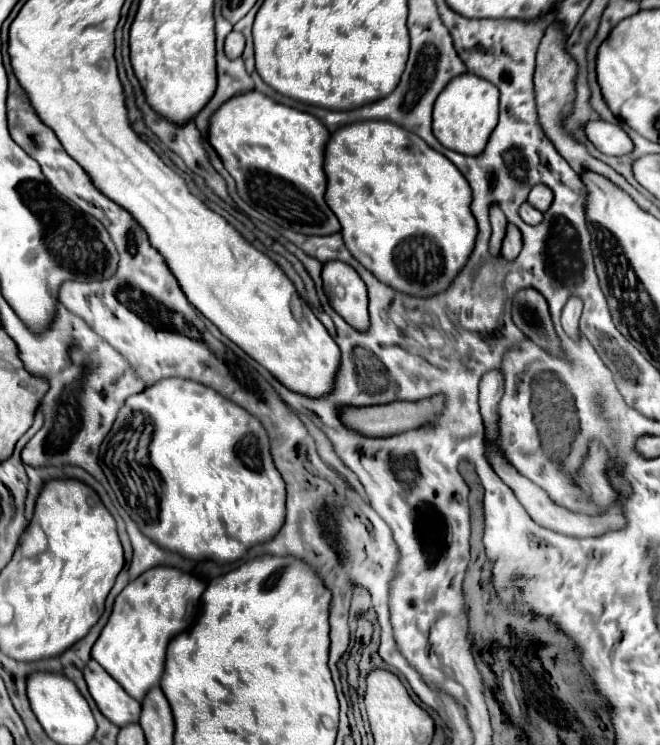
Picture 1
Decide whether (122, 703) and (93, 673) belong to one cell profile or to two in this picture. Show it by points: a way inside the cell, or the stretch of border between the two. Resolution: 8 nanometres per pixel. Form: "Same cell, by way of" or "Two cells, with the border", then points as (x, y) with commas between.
Same cell, by way of (102, 693)

